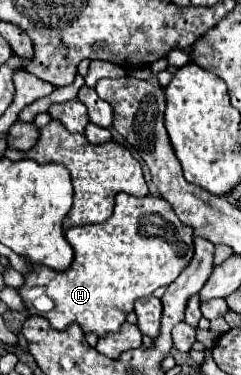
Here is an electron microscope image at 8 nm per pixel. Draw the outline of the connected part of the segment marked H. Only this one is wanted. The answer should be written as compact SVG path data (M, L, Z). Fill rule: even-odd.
M118 193L116 209L110 219L102 223L70 227L66 231L66 237L74 249L74 263L70 265L70 269L64 273L56 273L48 267L42 266L42 271L38 267L36 273L26 277L24 287L20 287L20 295L26 307L30 309L30 313L32 313L32 301L40 295L48 295L54 301L54 309L44 313L44 317L50 321L54 329L60 331L68 327L72 321L76 321L86 333L94 331L98 337L118 331L120 325L126 321L126 315L134 309L134 301L152 295L158 287L170 285L194 255L192 229L180 223L174 209L162 197L154 197L154 195L132 197L128 193Z

